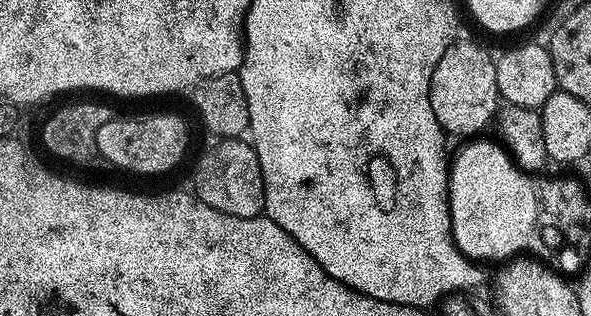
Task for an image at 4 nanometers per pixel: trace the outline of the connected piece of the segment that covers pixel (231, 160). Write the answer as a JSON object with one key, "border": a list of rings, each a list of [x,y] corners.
{"border":[[[226,138],[215,144],[218,145],[211,152],[204,153],[194,168],[195,186],[193,187],[196,189],[198,199],[236,218],[263,215],[266,210],[264,178],[260,170],[260,158],[253,143],[242,138]]]}

